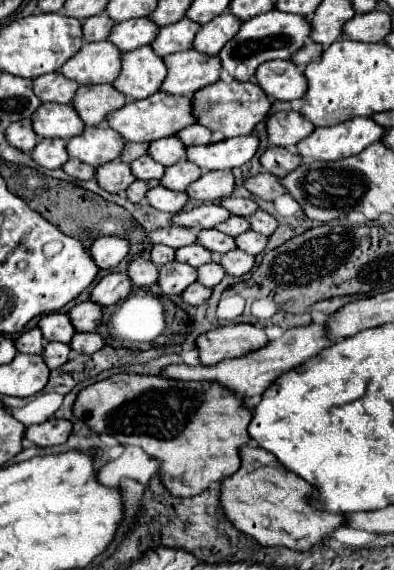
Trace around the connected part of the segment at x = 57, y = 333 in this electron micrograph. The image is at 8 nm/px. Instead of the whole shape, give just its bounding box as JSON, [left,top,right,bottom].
[39,313,75,343]

